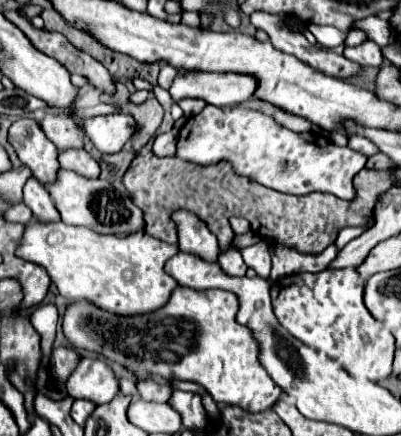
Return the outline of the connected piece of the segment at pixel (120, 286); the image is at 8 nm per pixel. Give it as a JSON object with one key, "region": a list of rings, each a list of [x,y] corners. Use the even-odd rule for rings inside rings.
{"region":[[[38,223],[26,225],[26,233],[18,247],[18,257],[42,265],[60,295],[68,301],[90,301],[94,307],[120,315],[146,315],[164,307],[178,287],[178,283],[166,275],[164,263],[176,255],[178,245],[164,243],[152,235],[138,231],[136,235],[116,237],[100,235],[86,227],[74,227],[66,223]]]}

